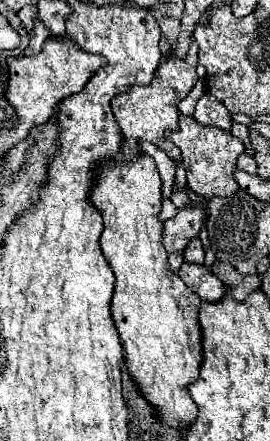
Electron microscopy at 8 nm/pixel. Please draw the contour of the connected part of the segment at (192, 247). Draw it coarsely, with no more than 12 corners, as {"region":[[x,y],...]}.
{"region":[[200,238],[190,240],[184,250],[184,262],[202,264]]}

